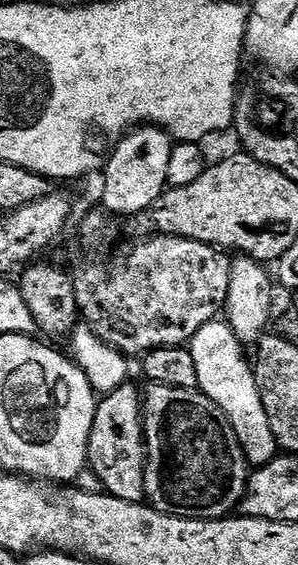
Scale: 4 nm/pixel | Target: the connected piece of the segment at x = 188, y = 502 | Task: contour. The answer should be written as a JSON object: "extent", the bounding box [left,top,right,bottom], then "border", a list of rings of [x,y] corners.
{"extent":[141,382,249,519],"border":[[[148,382],[141,395],[143,409],[143,446],[147,448],[145,496],[150,506],[166,515],[186,519],[221,519],[230,516],[247,492],[249,464],[225,413],[208,395],[196,389],[173,389]]]}

